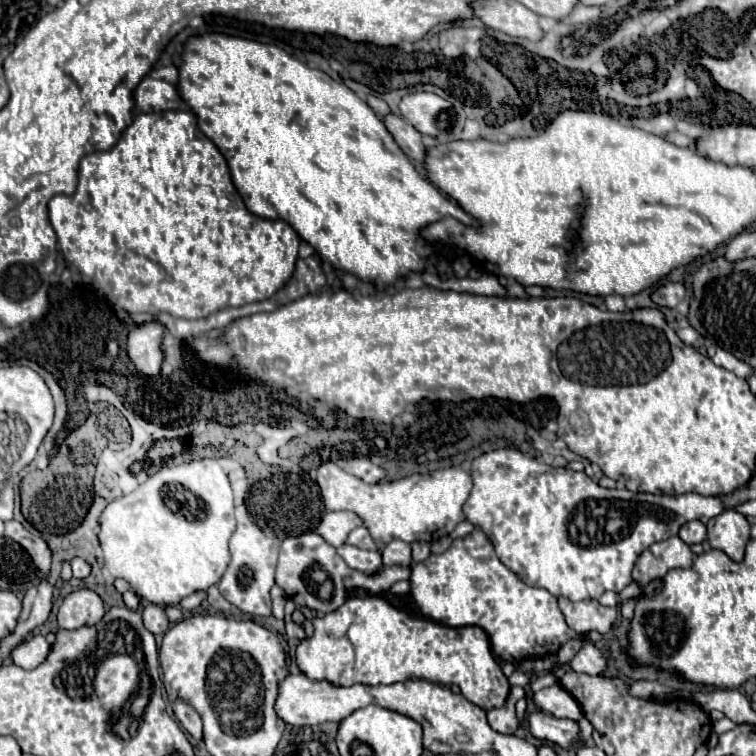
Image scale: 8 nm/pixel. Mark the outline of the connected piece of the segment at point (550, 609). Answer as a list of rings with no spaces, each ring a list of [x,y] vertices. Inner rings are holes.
[[[475,529],[463,539],[455,539],[445,553],[429,555],[429,559],[415,563],[411,595],[421,613],[429,619],[449,627],[477,625],[485,629],[491,637],[493,653],[501,661],[515,665],[529,657],[553,655],[565,641],[579,635],[565,623],[557,597],[547,589],[525,585],[509,571],[481,529]]]

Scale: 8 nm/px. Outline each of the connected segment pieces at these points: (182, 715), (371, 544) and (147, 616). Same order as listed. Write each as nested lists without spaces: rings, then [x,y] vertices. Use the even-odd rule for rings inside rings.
[[[175,701],[175,703],[173,703],[173,713],[175,713],[175,717],[181,721],[181,725],[183,725],[195,739],[201,739],[201,737],[203,737],[201,717],[197,715],[197,711],[195,711],[191,705],[187,705],[187,703],[183,703],[183,701]]]
[[[357,527],[357,529],[353,529],[353,531],[349,533],[349,539],[347,539],[347,543],[355,545],[355,547],[361,547],[361,549],[379,551],[379,549],[377,549],[377,545],[375,545],[375,541],[371,539],[371,535],[369,535],[369,531],[367,531],[365,527]]]
[[[147,603],[145,605],[145,611],[143,611],[143,623],[145,627],[151,631],[151,633],[165,633],[169,629],[169,619],[165,615],[165,609],[159,607],[159,605],[153,605],[153,603]]]

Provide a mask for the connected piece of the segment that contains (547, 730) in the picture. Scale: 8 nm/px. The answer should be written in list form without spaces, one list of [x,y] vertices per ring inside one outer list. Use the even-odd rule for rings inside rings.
[[[535,709],[527,715],[527,725],[529,725],[529,731],[533,737],[547,741],[547,743],[555,743],[559,747],[571,747],[579,735],[579,727],[575,721],[557,719],[539,709]]]

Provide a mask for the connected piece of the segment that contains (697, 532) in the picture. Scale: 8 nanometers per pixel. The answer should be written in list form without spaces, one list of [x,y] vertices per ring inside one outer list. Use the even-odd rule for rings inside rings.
[[[689,521],[689,523],[685,523],[685,527],[681,527],[679,537],[681,537],[687,545],[703,543],[705,537],[707,537],[707,533],[705,533],[705,525],[703,525],[701,521]]]

